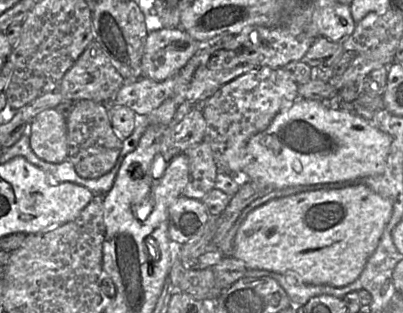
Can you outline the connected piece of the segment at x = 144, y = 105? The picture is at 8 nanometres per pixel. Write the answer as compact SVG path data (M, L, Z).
M176 75L163 81L141 77L134 82L125 82L111 104L131 108L137 116L150 114L166 99L172 98L176 86Z

